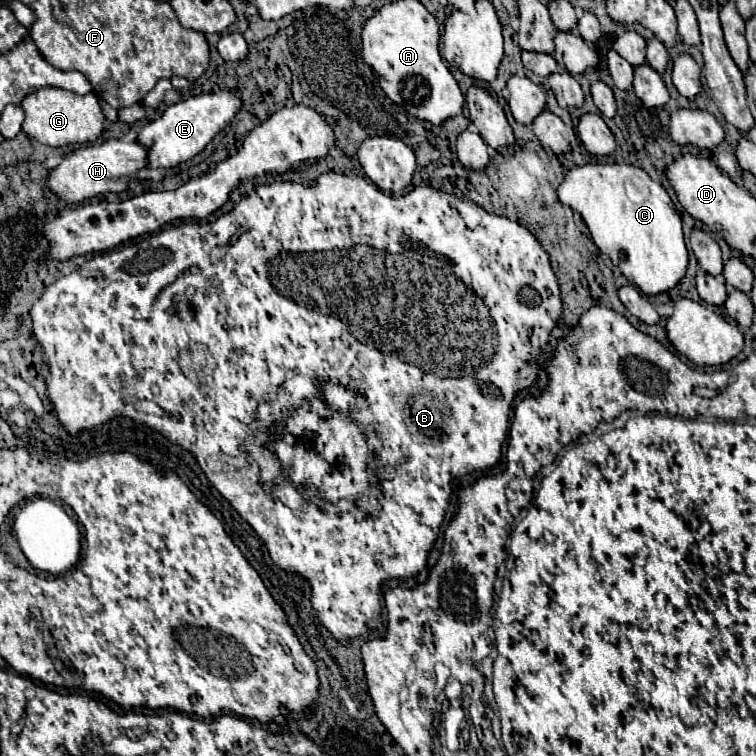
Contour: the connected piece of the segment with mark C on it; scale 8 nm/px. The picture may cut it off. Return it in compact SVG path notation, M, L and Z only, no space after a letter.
M585 163L573 167L557 189L559 201L581 213L591 239L645 295L675 287L687 269L681 217L667 191L643 169L627 163Z

